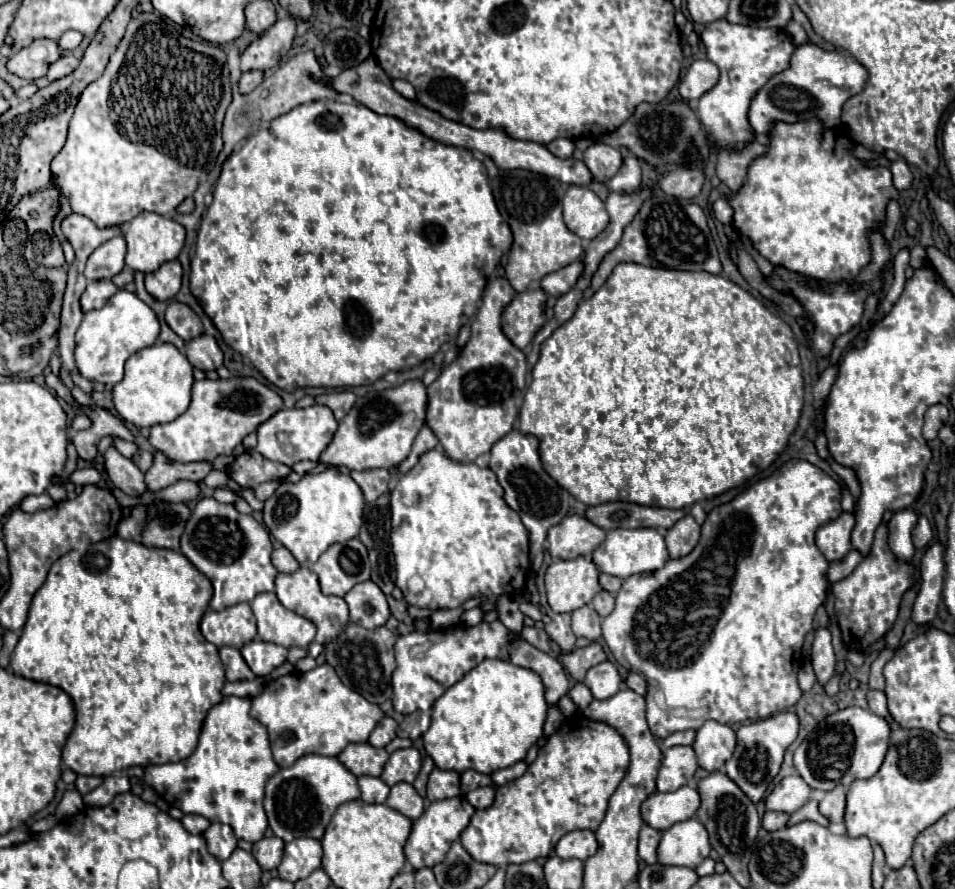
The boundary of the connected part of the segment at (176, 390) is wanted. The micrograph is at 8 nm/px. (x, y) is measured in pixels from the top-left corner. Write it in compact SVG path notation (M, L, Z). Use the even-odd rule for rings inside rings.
M157 342L129 356L125 362L125 378L113 388L113 404L125 422L137 428L151 428L165 424L181 416L191 402L193 366L187 356L181 354L173 344Z

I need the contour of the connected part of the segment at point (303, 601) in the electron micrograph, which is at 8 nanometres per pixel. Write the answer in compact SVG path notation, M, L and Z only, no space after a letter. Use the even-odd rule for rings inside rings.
M301 566L297 572L289 572L289 574L281 572L281 574L277 574L277 578L275 578L275 594L277 594L279 602L285 608L297 612L299 616L311 620L317 626L317 638L315 640L321 642L321 644L335 640L343 632L343 628L345 628L347 620L349 620L345 600L339 598L339 596L323 594L321 588L319 588L317 574L313 570L309 570L307 566Z

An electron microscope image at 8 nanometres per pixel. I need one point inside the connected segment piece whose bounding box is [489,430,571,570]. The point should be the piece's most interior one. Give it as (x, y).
(529, 490)

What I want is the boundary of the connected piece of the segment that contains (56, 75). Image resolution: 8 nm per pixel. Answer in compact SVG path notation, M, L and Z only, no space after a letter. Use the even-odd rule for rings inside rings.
M65 54L61 56L57 62L53 62L49 66L49 72L47 72L47 78L53 82L53 80L59 80L59 78L65 78L69 76L69 72L73 72L79 64L79 58L75 58L73 54Z

